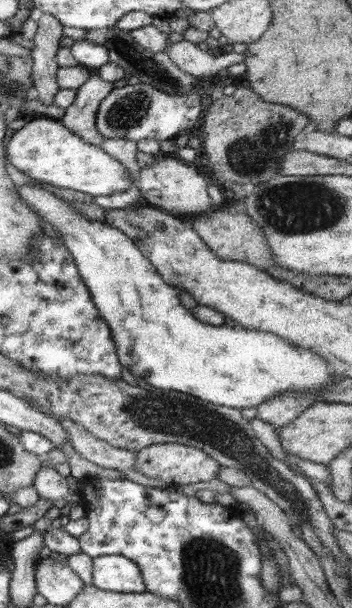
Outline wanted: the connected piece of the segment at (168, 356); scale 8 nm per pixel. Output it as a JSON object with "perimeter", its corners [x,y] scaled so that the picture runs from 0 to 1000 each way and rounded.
{"perimeter":[[[88,299],[45,306],[48,317],[82,342],[94,342],[97,350],[111,357],[119,357],[151,377],[176,390],[182,405],[202,416],[207,429],[222,439],[224,452],[230,459],[241,464],[241,469],[256,479],[264,498],[276,503],[287,521],[304,530],[310,541],[315,543],[315,551],[321,561],[330,567],[330,582],[335,592],[355,607],[366,607],[372,613],[389,622],[412,623],[423,633],[435,638],[452,638],[460,641],[491,641],[494,645],[528,646],[548,653],[591,660],[608,666],[634,666],[636,669],[651,669],[662,673],[696,673],[696,671],[724,671],[730,666],[741,666],[741,661],[759,660],[767,653],[784,651],[787,648],[801,648],[815,641],[838,641],[847,645],[889,645],[895,650],[903,643],[918,638],[932,638],[935,632],[949,632],[955,623],[938,618],[943,607],[932,604],[929,595],[920,587],[889,581],[878,574],[855,574],[838,567],[827,567],[815,559],[776,551],[776,548],[741,546],[724,541],[696,541],[690,538],[656,538],[645,535],[608,536],[588,535],[582,530],[565,528],[551,518],[548,512],[531,508],[509,492],[509,475],[494,474],[463,462],[452,447],[440,442],[440,438],[412,423],[412,418],[389,406],[381,396],[372,396],[369,390],[361,390],[341,377],[327,377],[327,373],[313,372],[304,365],[259,362],[250,357],[230,354],[207,344],[207,337],[199,332],[162,324],[153,317],[134,314],[122,306],[108,306],[105,303],[91,303]]]}

